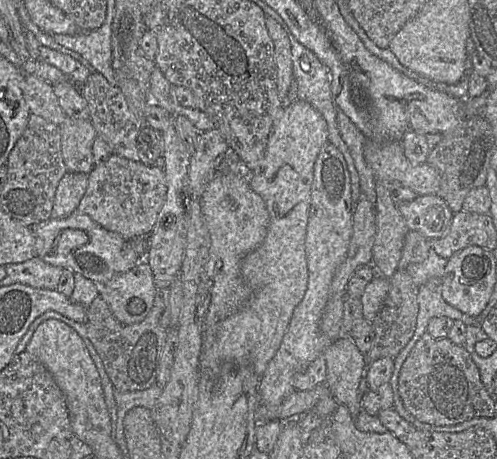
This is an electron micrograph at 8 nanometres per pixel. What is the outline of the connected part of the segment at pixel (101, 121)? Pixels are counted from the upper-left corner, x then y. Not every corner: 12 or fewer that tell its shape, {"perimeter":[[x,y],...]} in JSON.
{"perimeter":[[93,71],[80,86],[97,137],[140,161],[145,125],[119,86]]}

